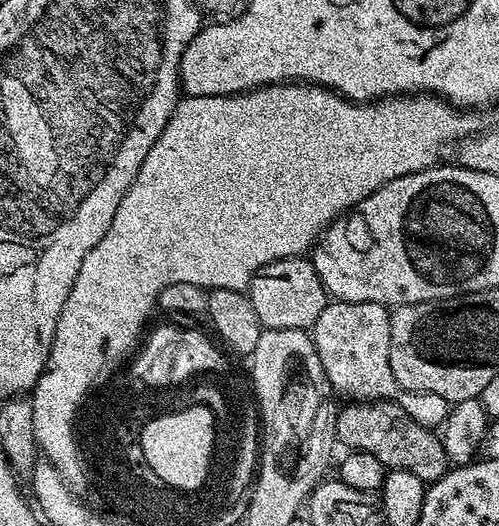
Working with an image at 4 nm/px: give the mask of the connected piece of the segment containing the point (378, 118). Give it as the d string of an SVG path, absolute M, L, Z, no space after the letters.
M284 82L267 84L264 88L253 88L249 92L237 92L233 96L187 96L180 99L161 138L153 142L153 150L141 162L141 170L137 178L129 186L125 198L121 198L121 206L117 206L117 214L113 214L113 222L109 222L109 230L89 254L81 262L81 270L77 270L77 282L73 282L73 290L69 290L69 298L65 298L65 306L61 306L61 318L57 318L57 334L53 334L53 346L49 350L49 358L45 370L36 382L30 402L33 406L33 430L35 441L39 443L42 455L52 464L63 467L73 455L73 445L69 439L69 430L75 420L75 406L81 399L80 393L89 390L93 382L108 380L114 377L115 368L119 368L127 360L127 355L135 348L139 335L143 332L143 323L156 307L161 290L165 286L173 286L173 282L193 282L193 286L205 289L220 288L221 290L237 290L247 292L251 279L269 262L284 260L290 256L303 256L326 233L331 223L338 220L344 212L358 206L362 200L369 198L381 186L401 178L405 174L417 174L427 168L434 168L440 163L443 151L452 144L458 145L472 134L478 133L479 120L474 111L456 108L446 100L430 94L400 94L374 102L356 102L347 100L338 92L329 88L320 88L317 84L306 82Z

